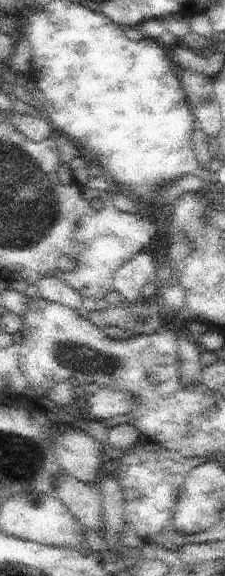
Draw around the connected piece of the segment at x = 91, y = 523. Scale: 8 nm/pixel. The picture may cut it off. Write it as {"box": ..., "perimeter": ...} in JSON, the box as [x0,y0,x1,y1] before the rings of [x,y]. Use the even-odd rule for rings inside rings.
{"box":[53,471,103,532],"perimeter":[[[64,471],[54,477],[53,487],[57,497],[85,528],[99,532],[103,525],[99,487],[82,482]]]}

